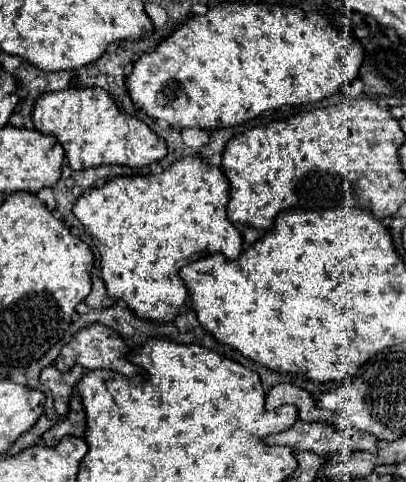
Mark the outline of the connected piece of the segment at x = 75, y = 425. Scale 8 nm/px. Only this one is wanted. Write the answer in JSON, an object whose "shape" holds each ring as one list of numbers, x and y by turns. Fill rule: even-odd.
{"shape":[[74,392,72,400,70,400,70,412,68,412,68,416,62,422,58,422,54,428,50,428,42,436,42,440,44,440,44,444,56,444,62,436,68,436,68,434,84,436,84,430,86,430,86,412,84,412,80,394]]}

